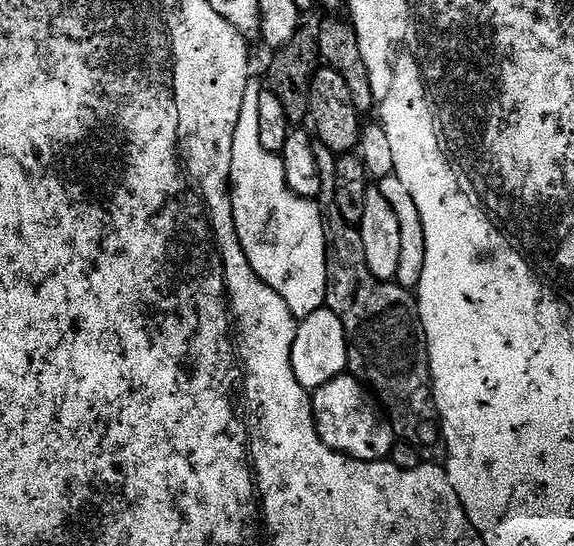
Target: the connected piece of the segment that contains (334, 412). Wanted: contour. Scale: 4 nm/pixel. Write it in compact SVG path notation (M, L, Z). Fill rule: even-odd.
M352 374L337 376L313 393L314 421L318 436L334 452L352 460L382 462L396 445L396 433L383 409L376 403L365 384Z

